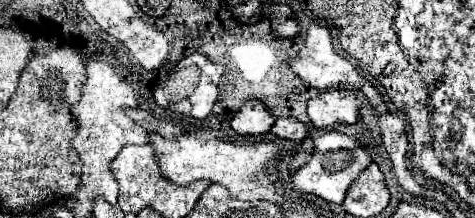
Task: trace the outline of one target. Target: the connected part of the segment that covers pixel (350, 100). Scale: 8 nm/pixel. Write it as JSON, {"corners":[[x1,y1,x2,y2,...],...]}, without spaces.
{"corners":[[327,91,307,103,307,115,317,129,331,129,339,123,355,123,359,119,359,101,353,93]]}

